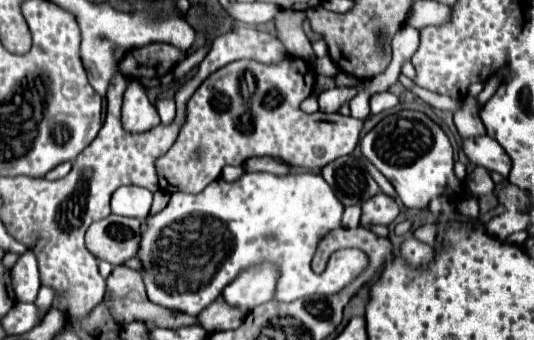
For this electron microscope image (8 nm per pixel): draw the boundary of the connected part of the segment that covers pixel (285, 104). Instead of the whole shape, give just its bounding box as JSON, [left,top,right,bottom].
[154,57,362,193]

